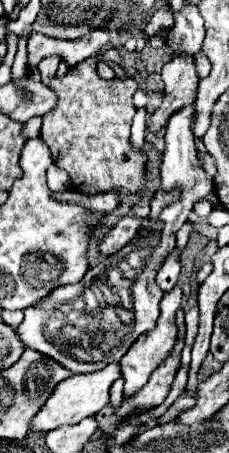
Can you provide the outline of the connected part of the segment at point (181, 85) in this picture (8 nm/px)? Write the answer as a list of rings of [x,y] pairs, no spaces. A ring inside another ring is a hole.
[[[174,56],[164,66],[162,80],[164,80],[164,100],[148,120],[148,130],[152,132],[164,128],[174,112],[194,102],[196,88],[198,88],[196,62],[186,56]]]

